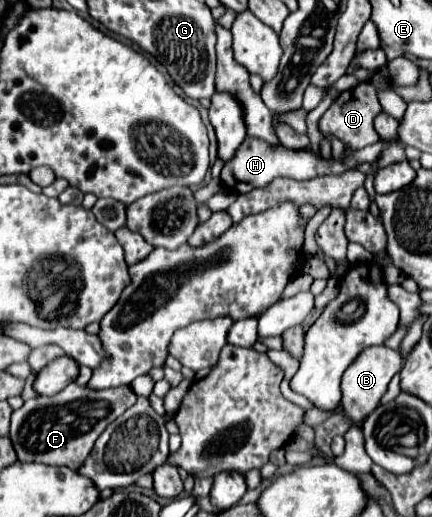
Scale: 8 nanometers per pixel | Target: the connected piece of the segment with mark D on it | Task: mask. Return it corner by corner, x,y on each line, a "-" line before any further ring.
361,82
355,88
351,88
347,92
341,92
335,98
331,108
319,120
319,130
321,130
323,136
339,138
343,142
343,146
349,148
349,150
361,150
361,148
380,140
374,128
374,118
379,112
381,112
381,104
377,100
375,86
371,82

